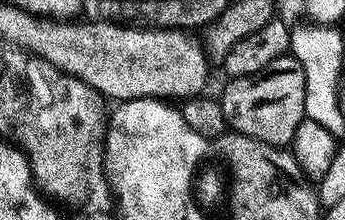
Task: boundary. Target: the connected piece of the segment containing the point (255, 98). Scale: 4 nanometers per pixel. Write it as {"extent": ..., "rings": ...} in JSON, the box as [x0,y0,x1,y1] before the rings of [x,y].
{"extent":[220,54,306,148],"rings":[[[291,54],[276,58],[256,74],[235,76],[220,93],[227,125],[233,131],[277,148],[286,148],[296,134],[296,126],[306,119],[305,72],[301,62]]]}

